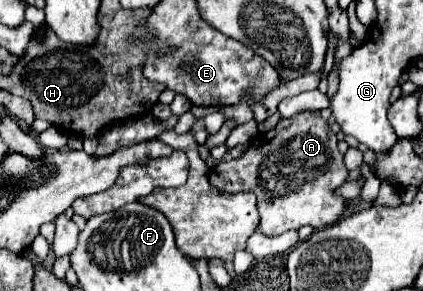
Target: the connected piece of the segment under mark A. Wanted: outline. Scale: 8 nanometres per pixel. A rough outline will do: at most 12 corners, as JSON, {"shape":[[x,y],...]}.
{"shape":[[319,110],[281,118],[209,180],[259,232],[331,226],[349,170]]}

